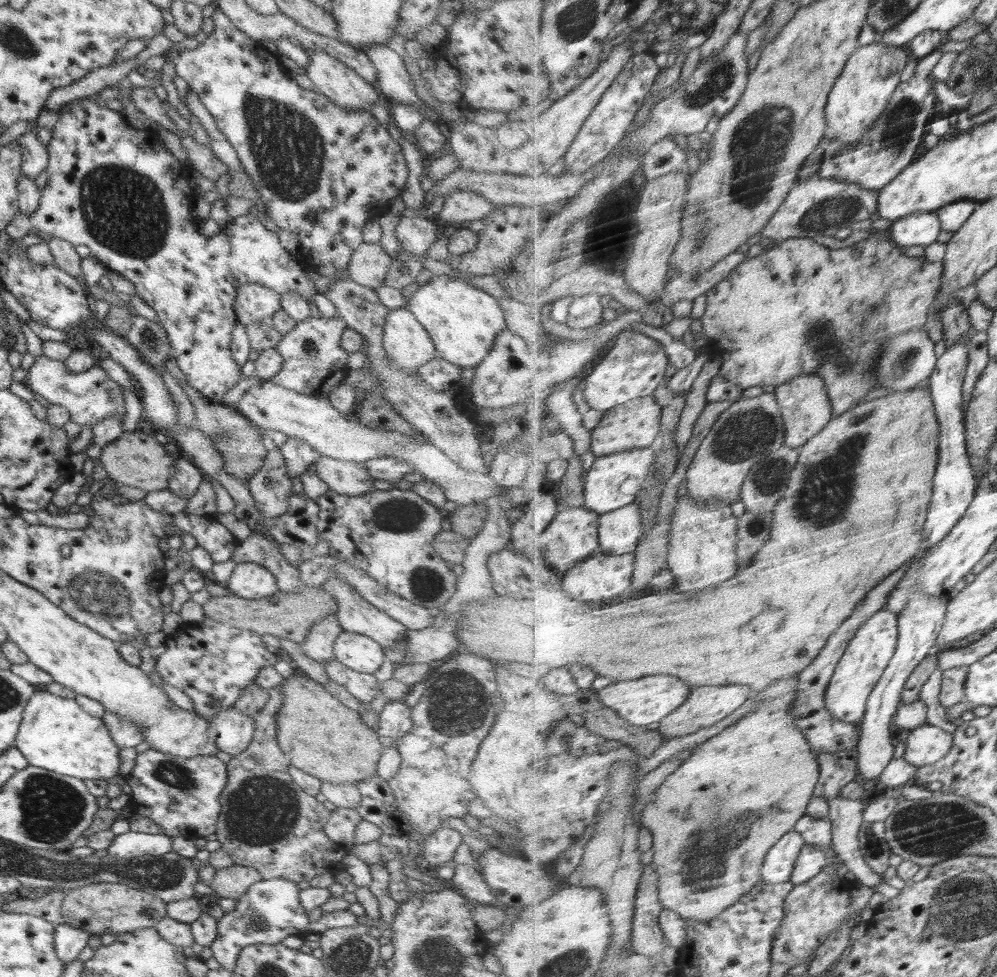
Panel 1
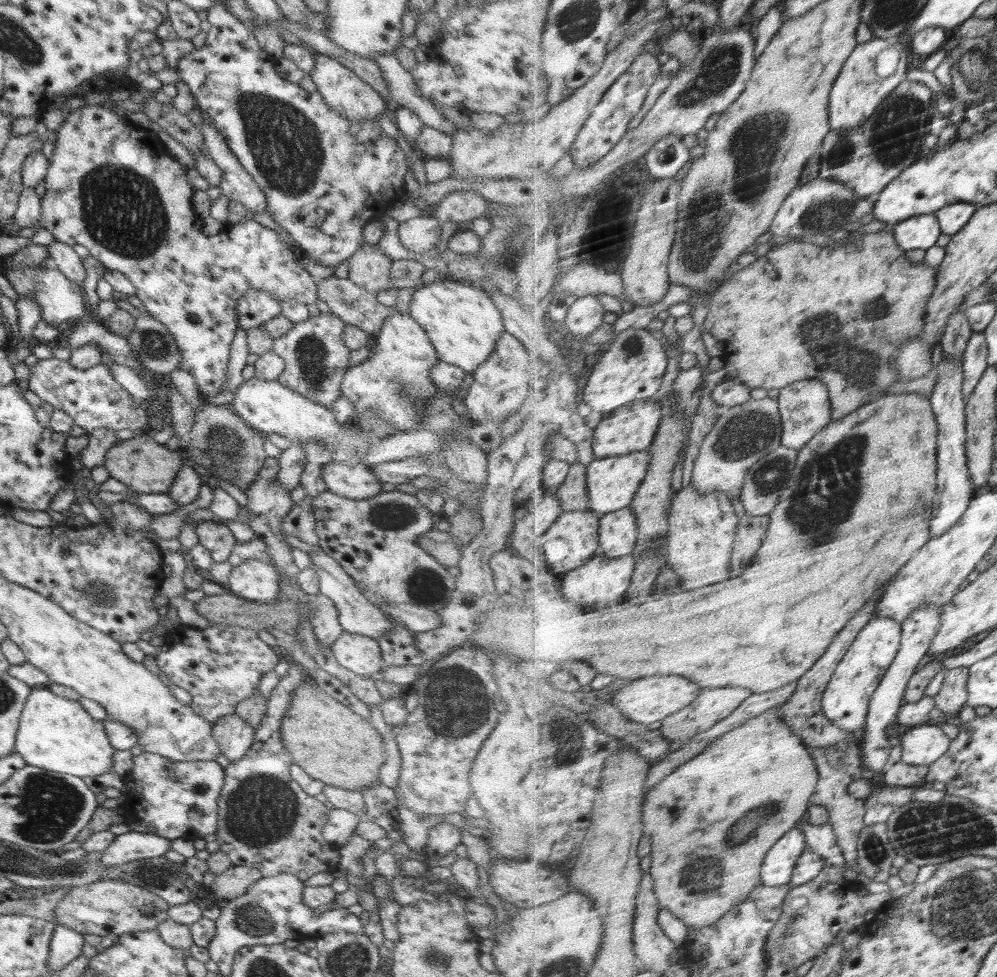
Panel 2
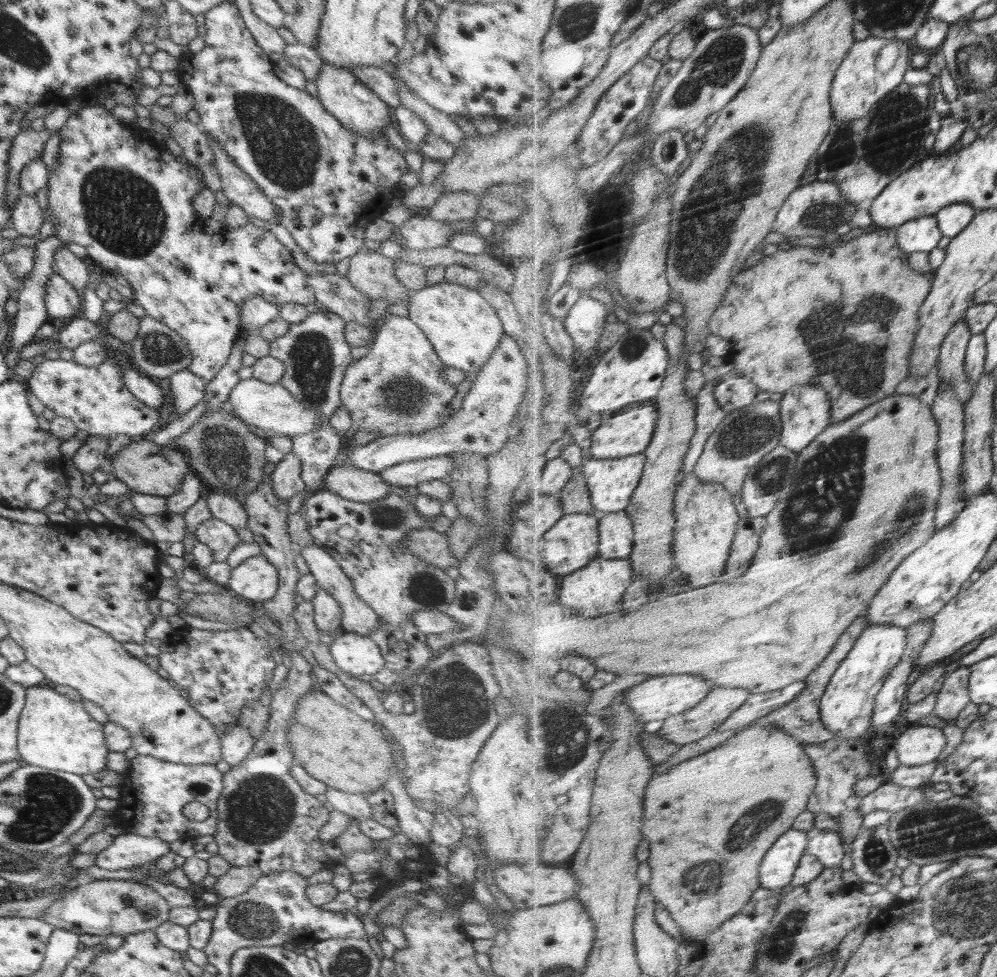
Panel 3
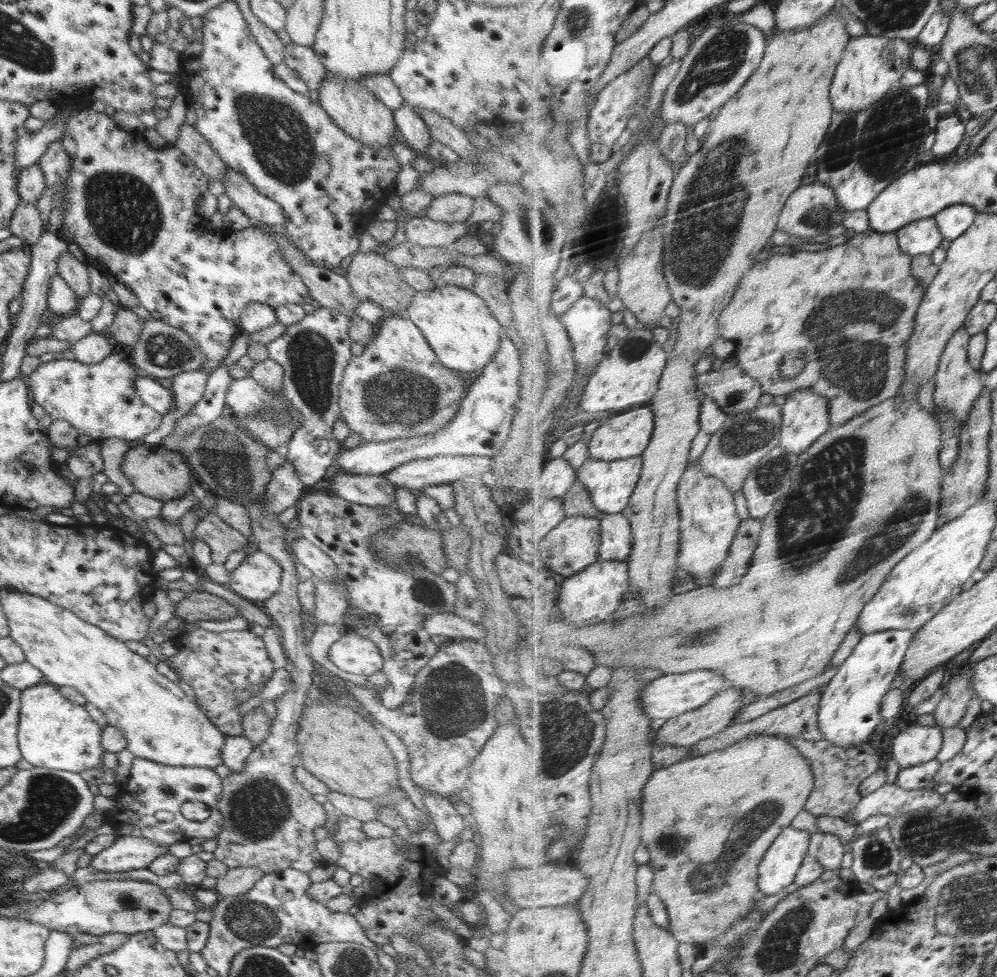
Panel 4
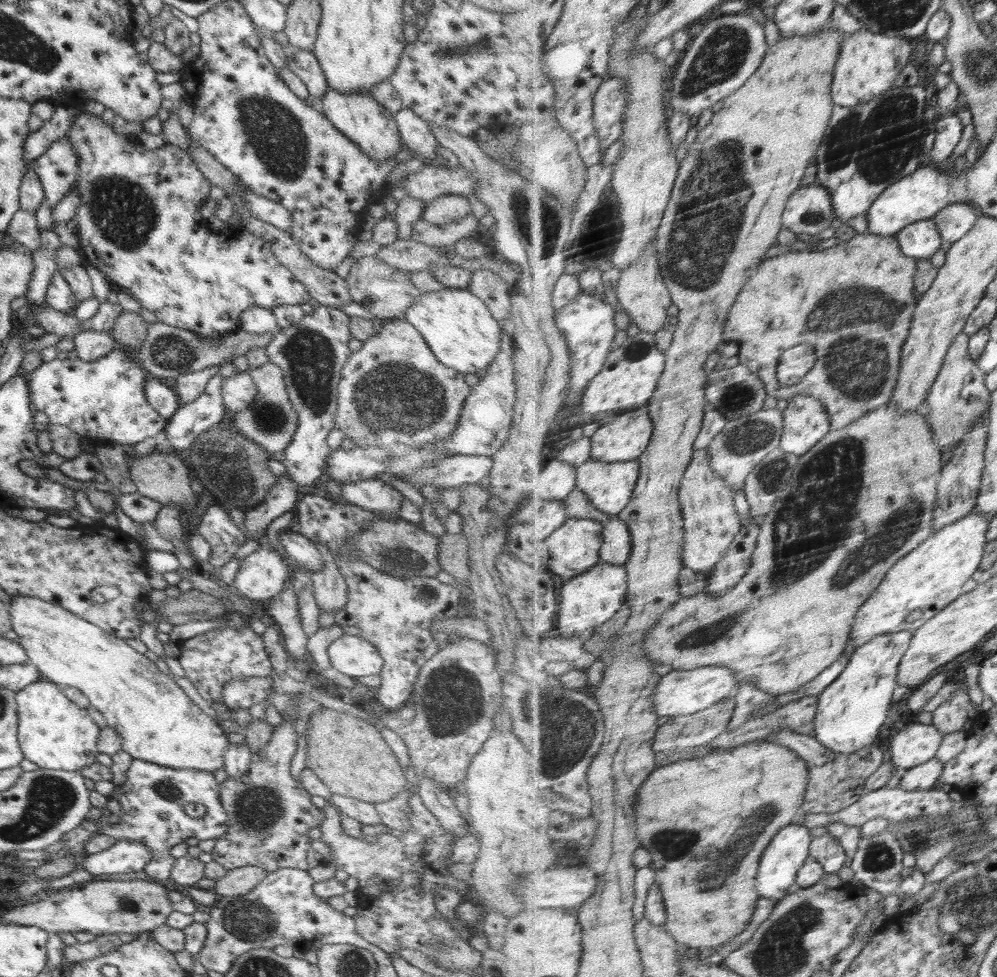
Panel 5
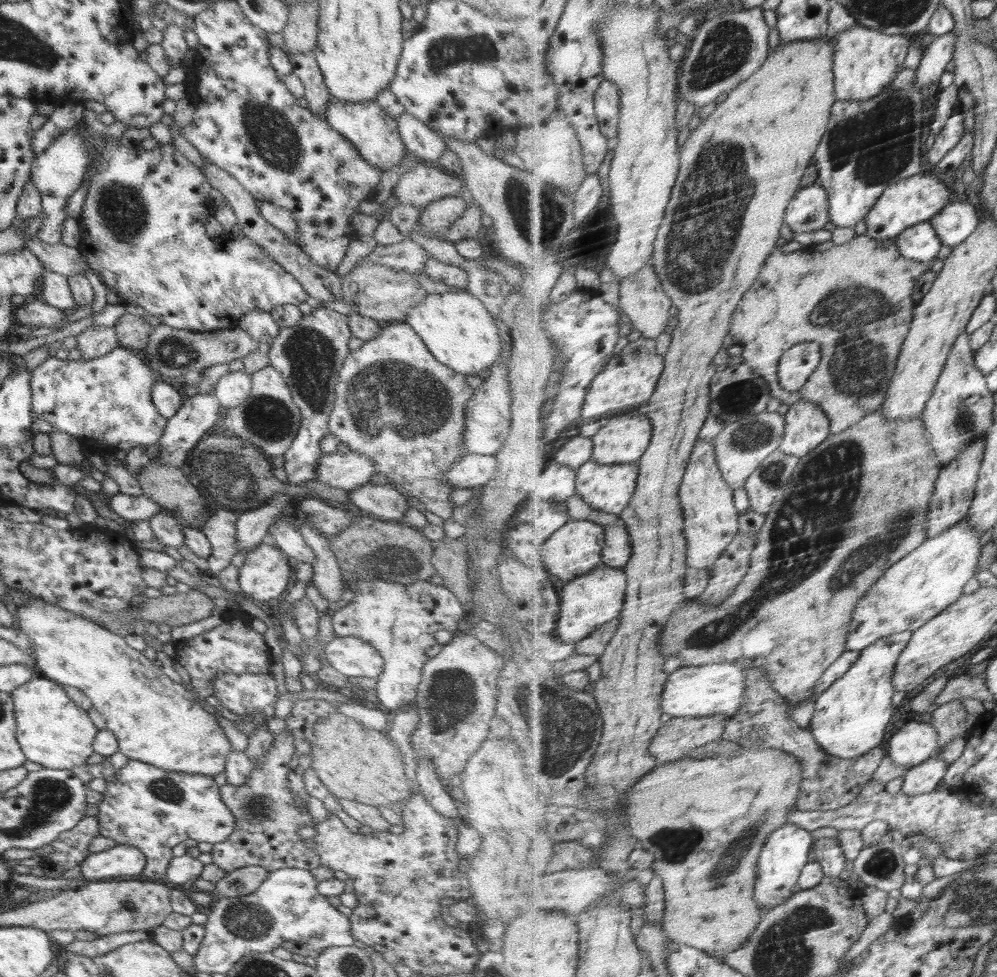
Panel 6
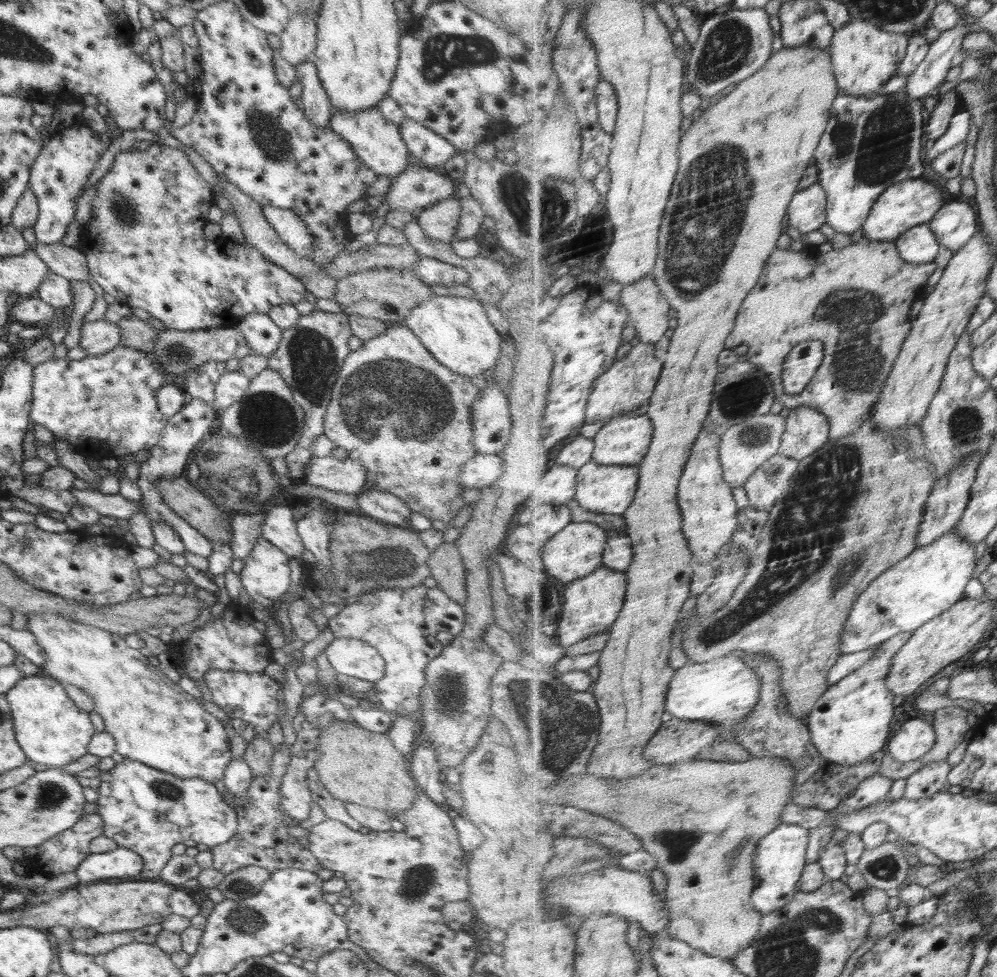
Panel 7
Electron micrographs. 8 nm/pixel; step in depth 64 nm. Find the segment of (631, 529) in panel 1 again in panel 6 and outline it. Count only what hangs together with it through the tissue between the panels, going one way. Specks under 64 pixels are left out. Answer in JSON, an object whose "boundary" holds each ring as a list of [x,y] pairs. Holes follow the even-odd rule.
{"boundary":[[[625,522],[606,528],[608,545],[603,553],[603,563],[616,569],[625,569],[634,555],[633,539]]]}

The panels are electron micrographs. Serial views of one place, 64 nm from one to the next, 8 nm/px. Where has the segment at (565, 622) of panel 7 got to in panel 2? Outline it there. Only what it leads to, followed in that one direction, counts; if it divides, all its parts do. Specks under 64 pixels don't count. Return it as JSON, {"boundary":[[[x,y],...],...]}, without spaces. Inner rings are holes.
{"boundary":[[[598,554],[588,565],[563,576],[564,586],[561,593],[568,598],[569,602],[576,602],[588,610],[592,608],[604,610],[604,608],[618,606],[622,604],[624,596],[631,589],[637,566],[638,562],[634,554],[623,558],[607,558],[605,555]]]}

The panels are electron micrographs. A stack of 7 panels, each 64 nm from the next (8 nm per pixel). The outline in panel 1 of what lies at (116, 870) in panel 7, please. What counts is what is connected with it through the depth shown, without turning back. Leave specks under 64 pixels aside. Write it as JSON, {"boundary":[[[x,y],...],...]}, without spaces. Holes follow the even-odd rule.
{"boundary":[[[128,831],[126,834],[115,835],[112,844],[109,846],[109,855],[118,860],[130,860],[138,856],[162,856],[172,851],[172,837],[166,836],[163,832],[148,834],[144,832]]]}

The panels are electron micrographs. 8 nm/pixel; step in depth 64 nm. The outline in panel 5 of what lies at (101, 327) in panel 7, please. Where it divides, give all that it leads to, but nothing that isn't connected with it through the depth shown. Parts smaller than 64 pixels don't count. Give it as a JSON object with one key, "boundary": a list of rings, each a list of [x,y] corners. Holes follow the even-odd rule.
{"boundary":[[[86,330],[73,336],[77,358],[86,362],[94,361],[97,358],[107,355],[116,348],[117,340],[109,332],[96,332]]]}

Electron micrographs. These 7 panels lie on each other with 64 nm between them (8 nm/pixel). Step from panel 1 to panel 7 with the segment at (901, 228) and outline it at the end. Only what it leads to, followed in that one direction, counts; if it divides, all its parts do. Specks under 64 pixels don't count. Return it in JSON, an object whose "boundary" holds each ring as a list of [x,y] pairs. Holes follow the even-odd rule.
{"boundary":[[[930,223],[915,226],[896,241],[903,257],[914,264],[934,262],[942,250],[941,242]]]}

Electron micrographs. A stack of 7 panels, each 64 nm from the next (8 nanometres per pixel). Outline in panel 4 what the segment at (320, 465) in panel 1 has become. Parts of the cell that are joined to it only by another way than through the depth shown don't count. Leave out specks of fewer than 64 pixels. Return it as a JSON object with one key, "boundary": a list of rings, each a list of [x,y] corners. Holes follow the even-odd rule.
{"boundary":[[[338,472],[330,488],[340,498],[360,506],[388,506],[396,502],[396,486],[383,475]]]}

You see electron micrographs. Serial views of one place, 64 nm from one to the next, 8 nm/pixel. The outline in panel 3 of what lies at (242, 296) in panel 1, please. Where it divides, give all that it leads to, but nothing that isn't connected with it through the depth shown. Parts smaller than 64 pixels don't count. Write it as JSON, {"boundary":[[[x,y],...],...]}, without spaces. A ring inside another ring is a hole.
{"boundary":[[[252,296],[248,300],[244,300],[242,308],[240,308],[241,329],[249,332],[256,332],[262,326],[269,324],[272,320],[276,320],[280,316],[279,306],[266,302],[264,298]]]}

